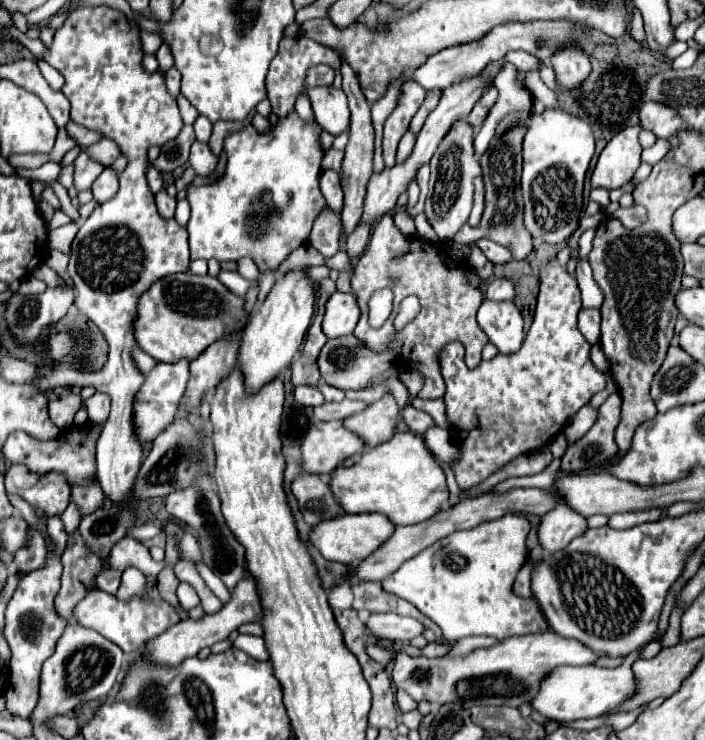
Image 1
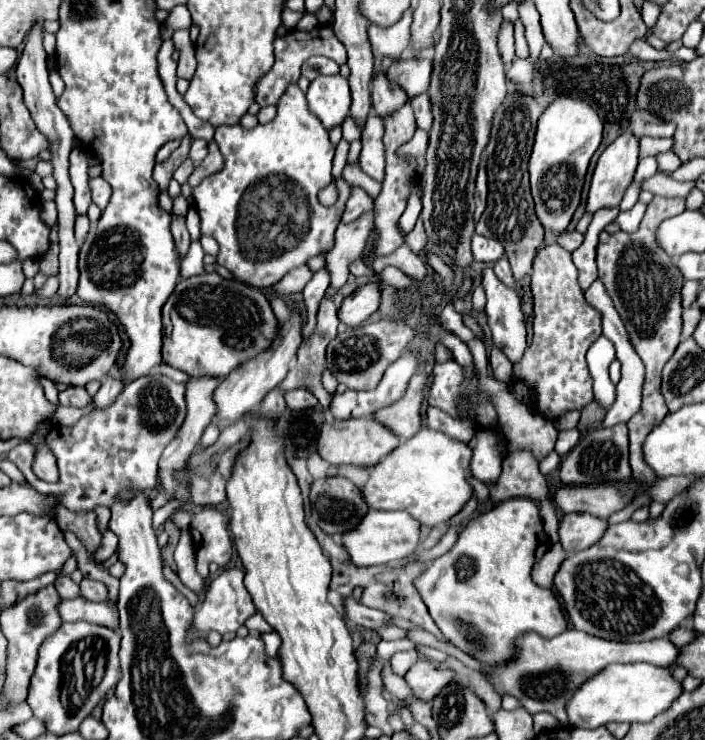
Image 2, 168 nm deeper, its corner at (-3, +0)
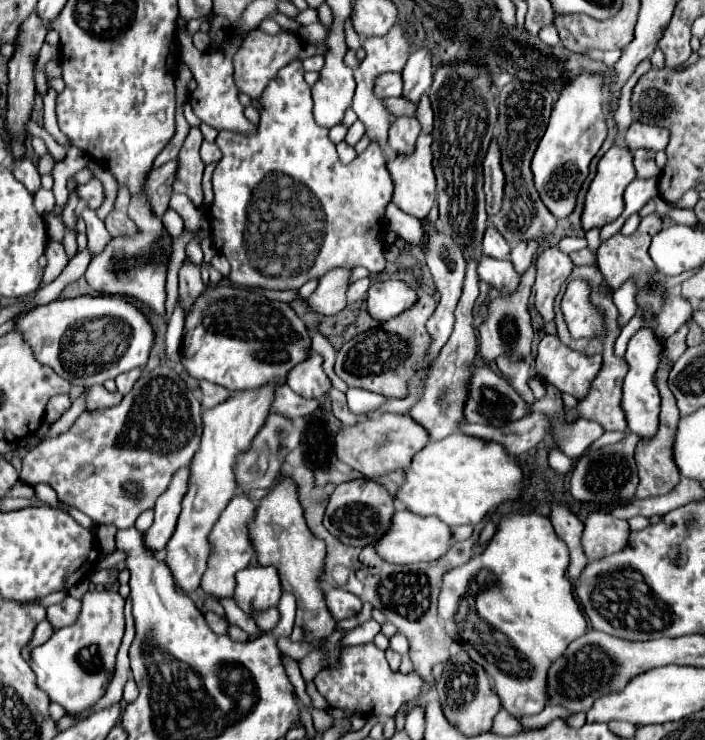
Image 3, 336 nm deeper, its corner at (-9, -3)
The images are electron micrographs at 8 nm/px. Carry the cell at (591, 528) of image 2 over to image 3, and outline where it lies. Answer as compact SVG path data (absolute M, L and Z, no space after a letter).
M590 513L584 521L584 553L590 561L618 553L628 545L628 521L616 519L608 513Z

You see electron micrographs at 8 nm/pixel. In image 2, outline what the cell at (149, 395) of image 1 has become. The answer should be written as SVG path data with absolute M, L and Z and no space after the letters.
M148 374L126 386L110 408L94 410L82 416L74 426L54 426L50 430L46 444L58 460L58 482L48 484L34 476L30 468L34 448L28 442L14 446L8 452L8 460L22 470L24 478L38 492L58 498L70 510L94 510L96 506L110 506L118 494L128 500L138 488L154 490L162 450L178 432L178 426L182 426L184 416L184 384L160 374Z

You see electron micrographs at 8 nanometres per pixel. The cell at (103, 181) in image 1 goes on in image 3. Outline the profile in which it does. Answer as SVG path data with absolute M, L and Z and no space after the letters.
M90 179L86 185L78 185L76 193L90 209L98 209L104 201L104 189L98 179Z

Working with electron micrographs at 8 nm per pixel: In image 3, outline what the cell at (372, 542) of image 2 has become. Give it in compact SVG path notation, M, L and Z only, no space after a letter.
M396 511L392 519L392 529L376 543L376 551L386 561L408 565L408 563L422 563L422 561L436 561L448 553L452 547L452 527L448 527L438 517L420 517L410 511Z

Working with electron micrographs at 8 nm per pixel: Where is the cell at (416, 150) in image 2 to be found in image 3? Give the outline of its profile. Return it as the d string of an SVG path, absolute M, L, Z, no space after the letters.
M424 97L418 107L416 107L416 115L418 123L422 125L422 133L430 133L432 131L432 119L434 119L434 113L432 113L432 107L430 107L430 99Z

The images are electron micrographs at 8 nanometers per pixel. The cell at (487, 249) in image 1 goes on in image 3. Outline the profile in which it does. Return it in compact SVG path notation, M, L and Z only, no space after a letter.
M492 225L486 227L484 241L482 241L482 251L484 251L484 255L496 257L496 259L508 259L508 255L510 255L510 247L508 247L506 239Z

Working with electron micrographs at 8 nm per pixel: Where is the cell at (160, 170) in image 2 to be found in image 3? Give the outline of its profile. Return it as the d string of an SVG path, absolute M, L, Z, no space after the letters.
M170 161L158 169L152 169L144 181L144 193L148 193L148 203L152 213L160 219L168 209L168 201L172 197L172 181L176 173L176 161Z

